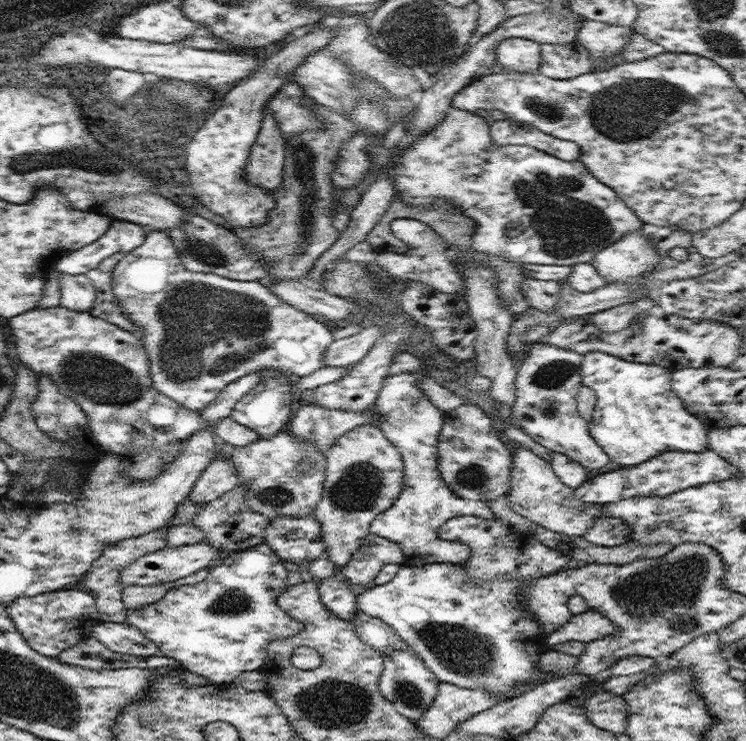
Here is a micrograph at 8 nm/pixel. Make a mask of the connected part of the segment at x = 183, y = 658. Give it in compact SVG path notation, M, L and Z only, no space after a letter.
M261 542L260 544L257 544L252 548L247 548L246 550L228 552L210 568L208 576L204 581L196 585L180 585L168 589L160 600L150 603L142 609L137 608L131 611L127 610L125 621L128 624L135 626L146 638L155 642L156 646L159 648L160 654L167 656L168 658L179 660L181 666L183 666L183 668L188 672L199 674L214 684L232 683L241 672L247 670L259 670L259 668L263 666L267 657L267 646L274 640L296 636L303 631L304 626L277 605L278 596L280 596L280 593L287 588L286 582L288 578L288 570L280 560L281 558L265 542Z

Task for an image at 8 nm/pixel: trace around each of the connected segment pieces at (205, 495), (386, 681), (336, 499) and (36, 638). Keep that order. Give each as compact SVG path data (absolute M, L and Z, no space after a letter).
M218 455L195 482L188 496L195 503L204 503L219 499L239 484L237 468L230 459Z
M394 649L389 655L383 656L383 671L379 680L382 696L391 702L396 710L406 718L417 721L434 702L441 682L436 675L422 662L422 659L412 649Z
M361 424L340 436L336 444L325 454L327 467L322 498L318 501L313 515L320 523L323 541L326 543L325 553L336 568L340 569L351 561L353 554L360 548L365 536L370 534L370 525L378 514L388 510L402 492L404 486L403 458L383 434L377 424Z
M78 589L58 590L33 597L20 597L6 605L12 622L26 642L42 656L58 657L66 648L88 638L94 624L102 622L95 597Z

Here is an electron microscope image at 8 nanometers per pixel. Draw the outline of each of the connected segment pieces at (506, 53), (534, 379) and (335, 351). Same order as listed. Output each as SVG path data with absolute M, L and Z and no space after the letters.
M506 38L498 45L497 60L510 72L538 71L542 62L540 44L528 38Z
M540 341L532 345L524 359L515 379L517 393L511 419L535 442L565 454L588 472L610 464L611 458L590 437L589 423L576 409L576 394L583 385L580 374L583 355Z
M367 326L362 332L342 338L342 340L334 340L326 349L324 365L334 368L344 368L346 366L354 366L363 360L368 354L371 347L378 341L382 335L380 326Z

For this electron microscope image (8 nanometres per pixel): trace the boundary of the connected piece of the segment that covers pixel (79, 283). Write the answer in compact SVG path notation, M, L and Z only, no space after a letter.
M57 268L54 269L59 273L59 281L61 286L61 300L60 306L68 308L69 310L76 310L78 312L89 312L90 307L94 305L94 300L96 299L96 289L92 284L92 281L88 276L84 274L72 275L66 274L65 272L59 272Z

